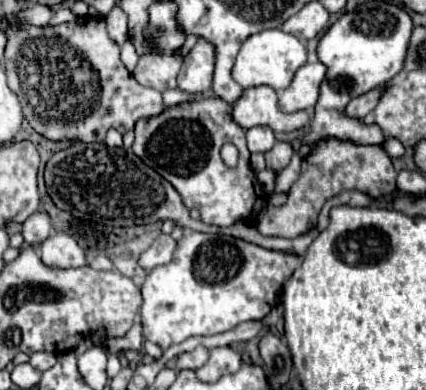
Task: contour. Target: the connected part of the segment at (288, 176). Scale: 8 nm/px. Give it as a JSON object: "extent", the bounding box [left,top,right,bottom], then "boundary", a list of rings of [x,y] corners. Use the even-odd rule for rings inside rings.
{"extent":[276,154,302,192],"boundary":[[[298,154],[292,156],[290,164],[278,174],[278,180],[276,180],[276,192],[288,192],[290,186],[296,182],[298,174],[300,174],[300,162],[302,158]]]}

